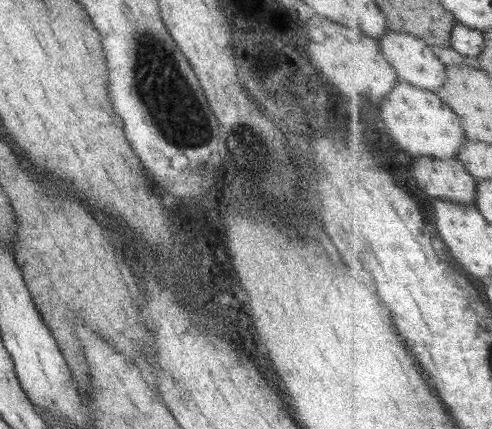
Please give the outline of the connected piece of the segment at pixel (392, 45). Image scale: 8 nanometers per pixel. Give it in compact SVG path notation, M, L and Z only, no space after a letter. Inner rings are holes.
M389 31L381 37L385 58L395 67L398 78L422 89L434 90L447 82L446 64L424 40L407 31Z

